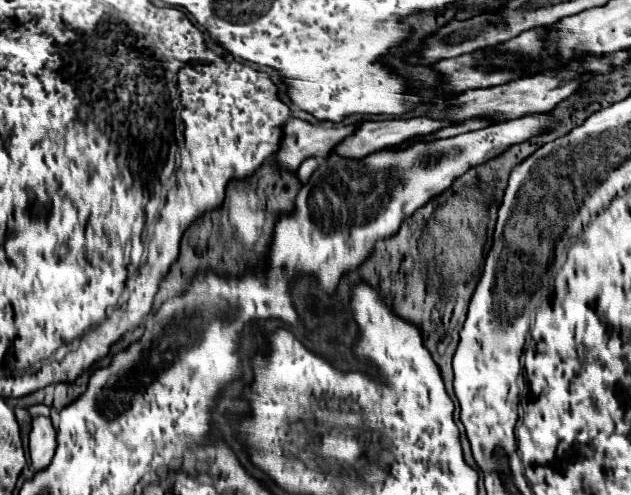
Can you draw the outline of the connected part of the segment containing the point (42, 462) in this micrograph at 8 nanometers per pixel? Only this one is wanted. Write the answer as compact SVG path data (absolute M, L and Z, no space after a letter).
M38 416L32 420L32 432L30 432L30 458L36 472L42 472L48 468L48 464L54 458L56 452L56 430L50 422L50 418Z

